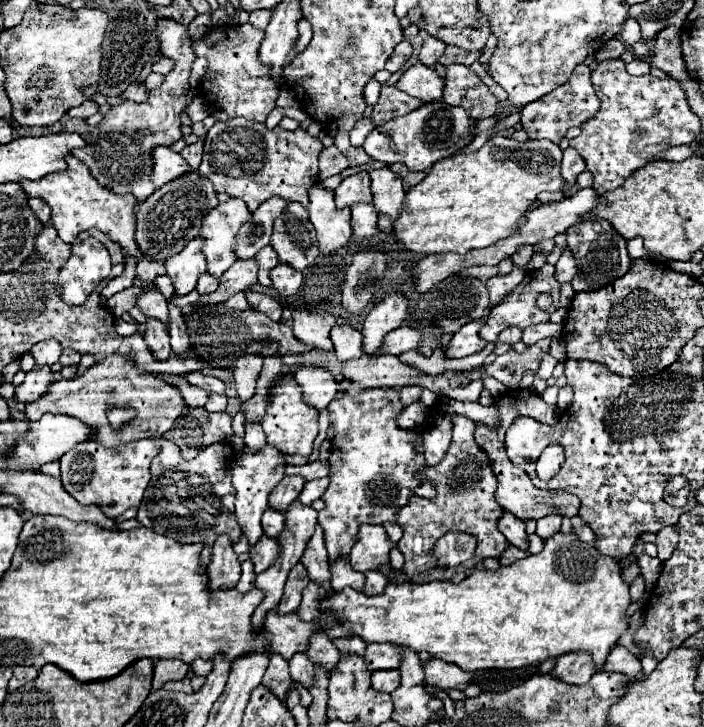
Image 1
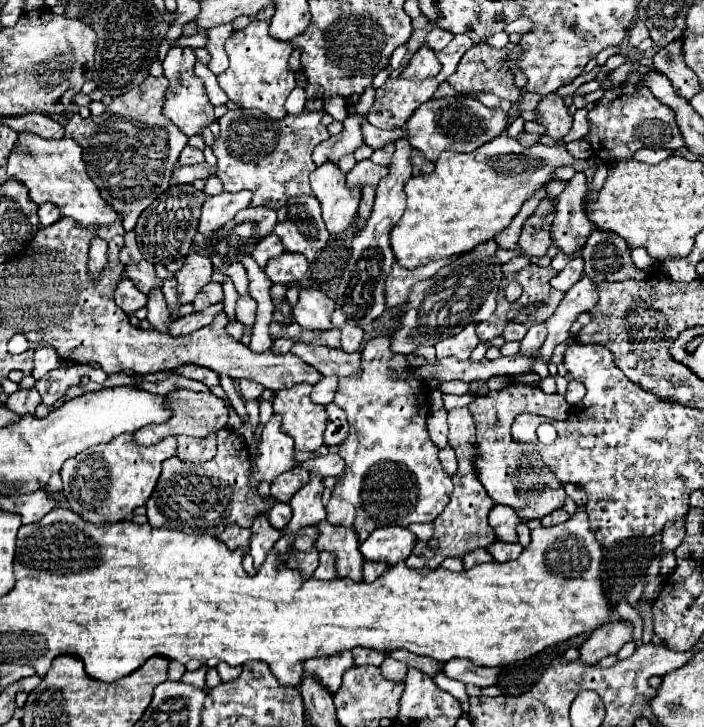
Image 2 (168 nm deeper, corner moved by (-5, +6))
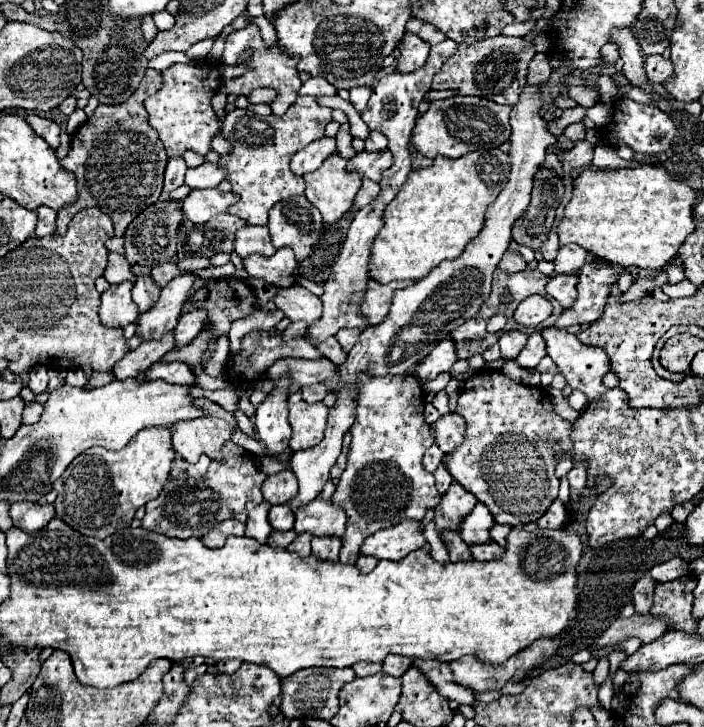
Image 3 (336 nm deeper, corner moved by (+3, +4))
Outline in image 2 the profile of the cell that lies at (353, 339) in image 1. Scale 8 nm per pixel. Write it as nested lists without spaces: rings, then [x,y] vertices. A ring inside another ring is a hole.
[[[344,324],[340,328],[340,332],[342,332],[342,338],[340,338],[340,344],[342,346],[340,348],[344,352],[358,352],[360,350],[360,344],[362,344],[362,336],[364,336],[362,328],[352,326],[352,324]]]

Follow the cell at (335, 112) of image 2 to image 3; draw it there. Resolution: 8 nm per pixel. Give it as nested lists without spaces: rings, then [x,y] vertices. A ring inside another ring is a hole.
[[[310,78],[310,80],[304,82],[304,86],[300,88],[300,94],[310,94],[310,96],[332,96],[332,94],[336,94],[336,88],[330,86],[324,78]]]

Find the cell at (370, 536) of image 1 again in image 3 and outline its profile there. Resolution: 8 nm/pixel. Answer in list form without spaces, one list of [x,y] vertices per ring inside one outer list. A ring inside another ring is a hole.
[[[402,520],[392,528],[368,536],[362,544],[362,554],[374,556],[378,560],[384,558],[384,560],[398,562],[422,546],[426,546],[426,538],[422,534],[420,522]]]

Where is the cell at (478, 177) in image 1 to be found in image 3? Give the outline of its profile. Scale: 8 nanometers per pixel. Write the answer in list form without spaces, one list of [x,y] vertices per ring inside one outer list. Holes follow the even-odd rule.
[[[492,148],[476,150],[458,160],[436,156],[430,168],[412,170],[398,196],[384,210],[384,228],[380,228],[372,242],[372,256],[368,266],[370,278],[380,284],[388,284],[392,280],[420,280],[442,260],[458,258],[464,252],[466,244],[480,234],[486,208],[500,194],[502,182],[506,182],[508,178],[508,168],[508,154],[504,154],[500,148]]]

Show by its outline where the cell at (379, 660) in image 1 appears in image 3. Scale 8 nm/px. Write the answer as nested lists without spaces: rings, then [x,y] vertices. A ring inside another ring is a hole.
[[[414,660],[414,666],[420,668],[424,672],[424,676],[428,676],[428,680],[432,680],[432,684],[438,688],[438,692],[442,696],[446,696],[448,700],[456,700],[458,704],[468,704],[474,706],[476,704],[476,694],[460,684],[454,682],[452,670],[446,662],[440,660]]]

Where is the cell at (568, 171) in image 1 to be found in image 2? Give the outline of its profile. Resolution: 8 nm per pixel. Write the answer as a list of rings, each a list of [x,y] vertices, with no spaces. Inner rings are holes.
[[[576,172],[572,180],[566,182],[564,192],[558,196],[556,218],[552,224],[552,240],[566,254],[580,250],[592,232],[592,222],[588,222],[582,208],[586,194],[588,194],[586,176],[584,172]]]

